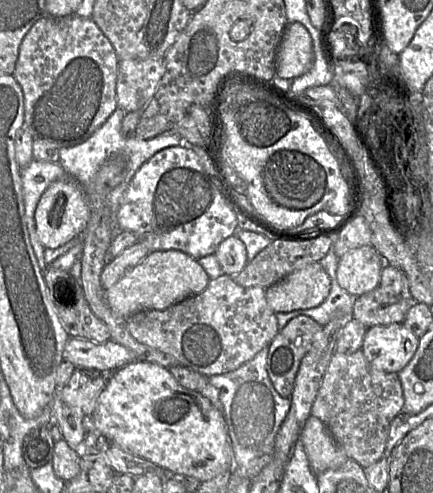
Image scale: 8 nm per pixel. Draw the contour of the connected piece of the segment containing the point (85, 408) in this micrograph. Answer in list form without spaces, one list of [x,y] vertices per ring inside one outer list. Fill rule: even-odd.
[[[76,368],[65,386],[58,389],[57,395],[67,405],[79,410],[84,417],[91,417],[97,399],[107,383],[105,374]]]

